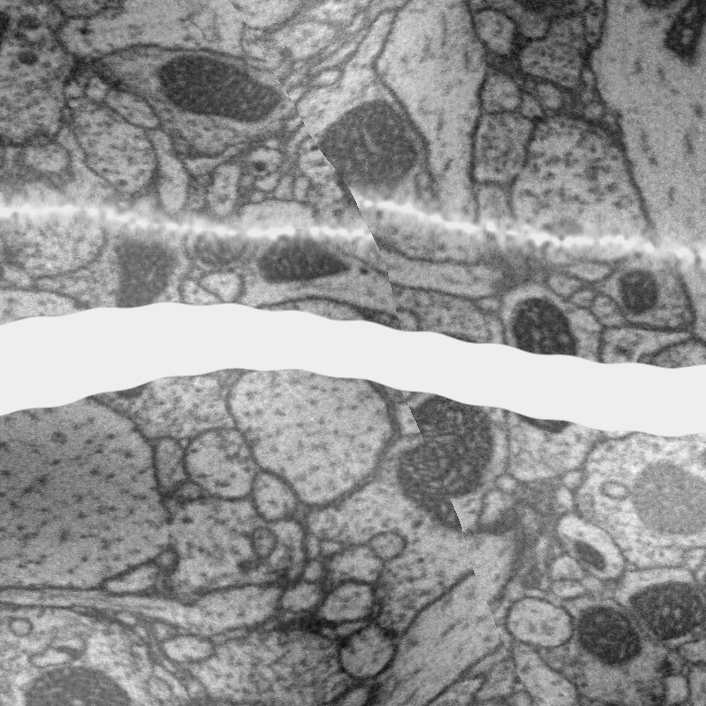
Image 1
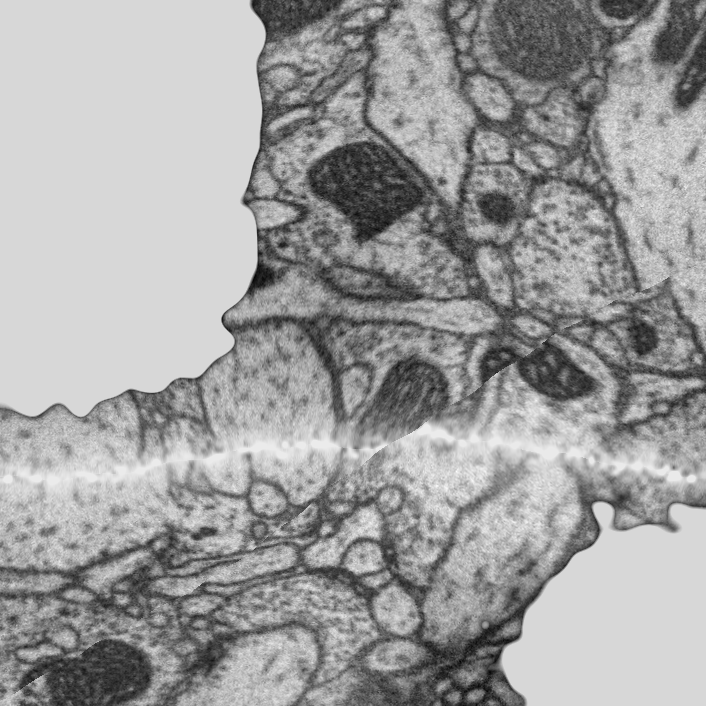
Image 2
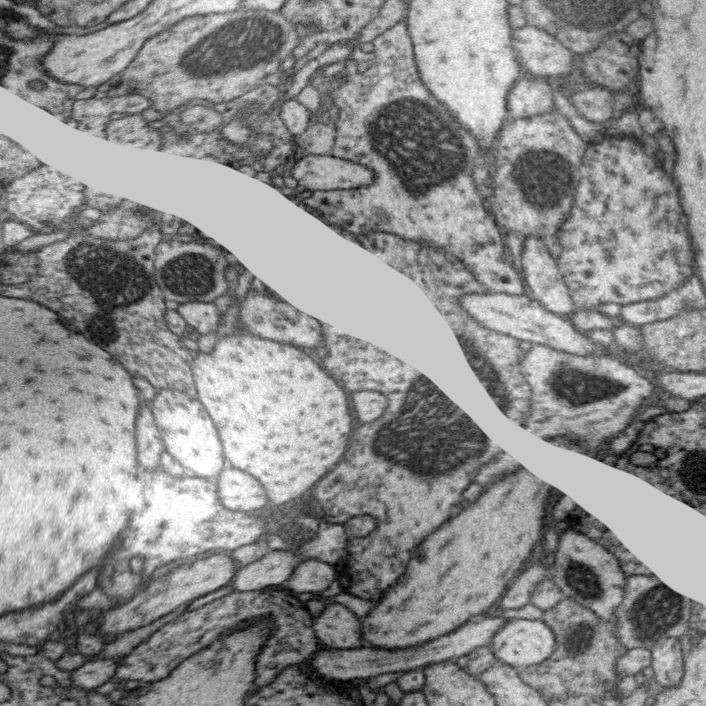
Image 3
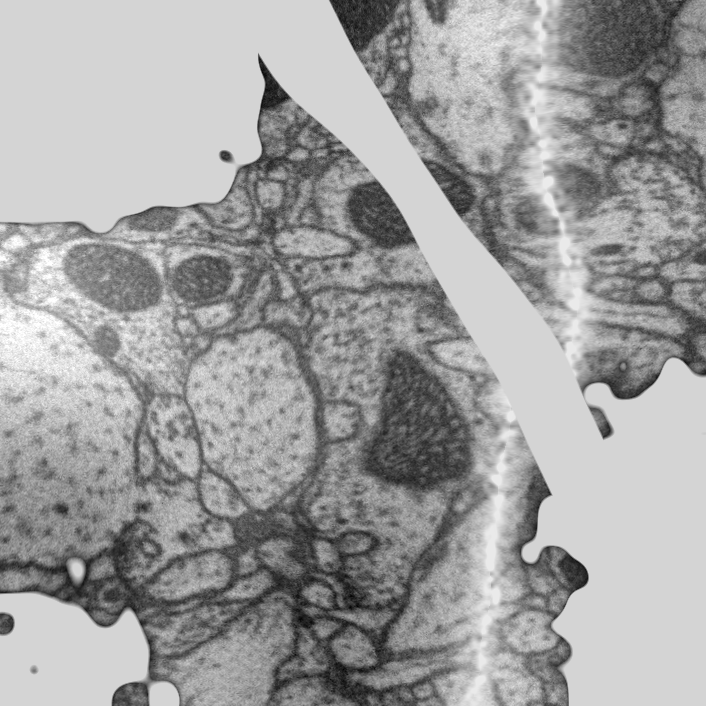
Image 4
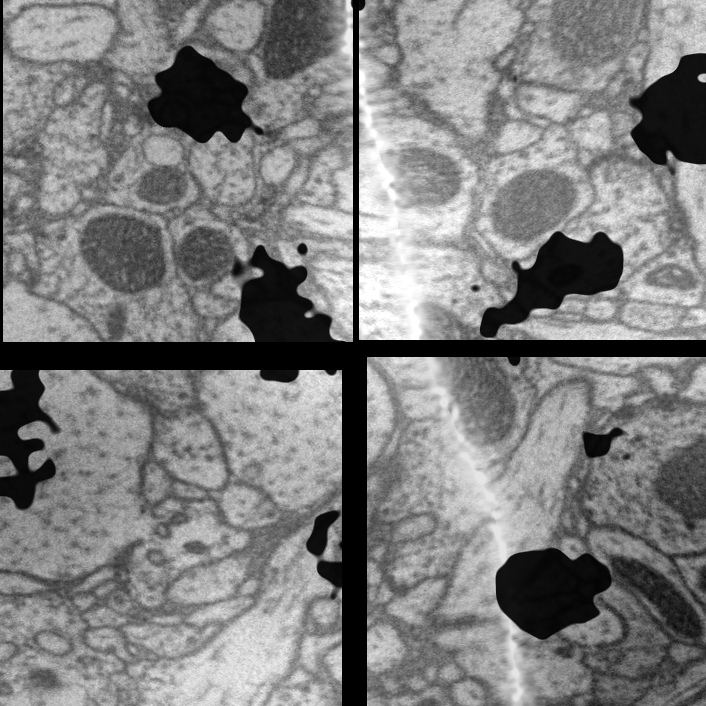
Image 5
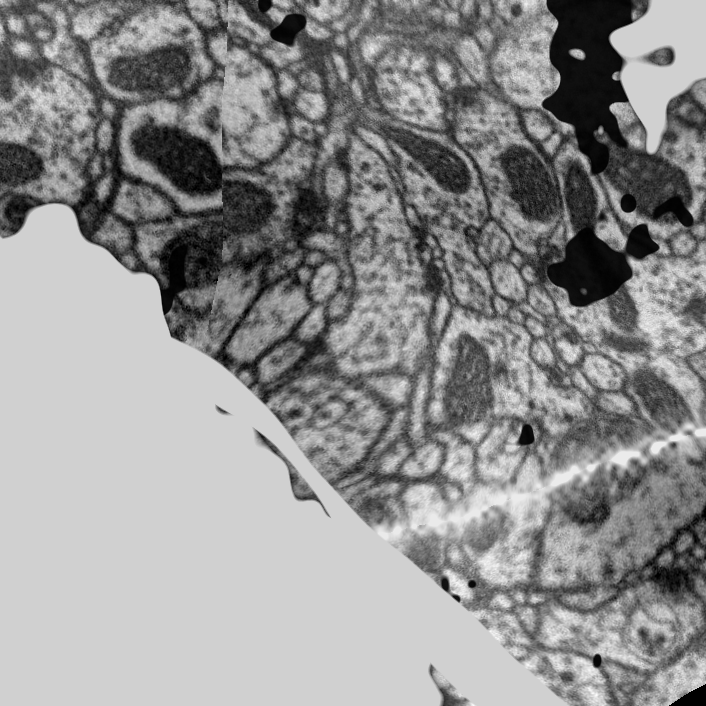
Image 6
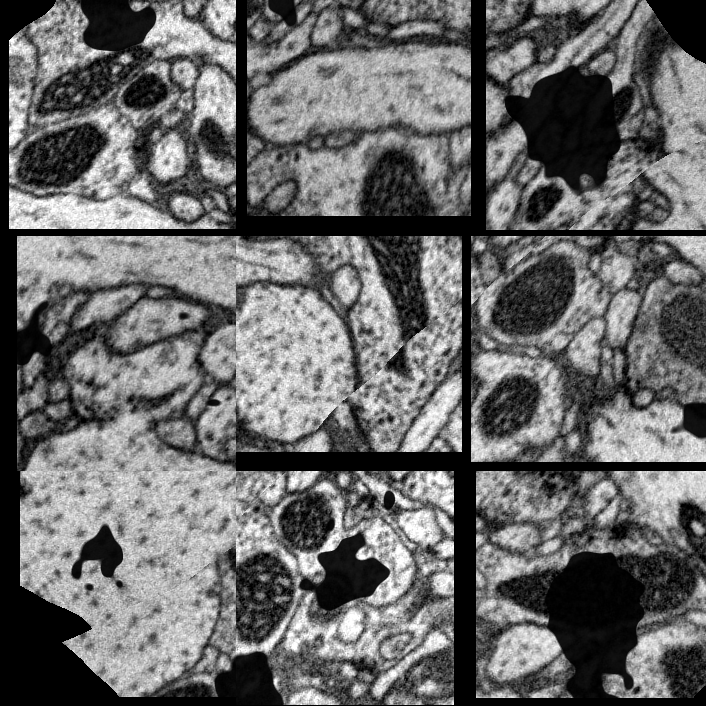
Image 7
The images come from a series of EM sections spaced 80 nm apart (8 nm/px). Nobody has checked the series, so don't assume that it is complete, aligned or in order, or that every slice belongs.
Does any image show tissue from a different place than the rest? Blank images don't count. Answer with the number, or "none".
6

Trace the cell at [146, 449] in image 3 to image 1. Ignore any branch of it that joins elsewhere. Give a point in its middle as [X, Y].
[170, 467]

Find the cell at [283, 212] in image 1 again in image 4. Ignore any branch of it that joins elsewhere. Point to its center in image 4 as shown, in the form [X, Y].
[297, 241]

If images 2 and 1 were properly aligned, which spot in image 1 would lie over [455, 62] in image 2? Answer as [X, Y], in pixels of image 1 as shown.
[473, 6]

